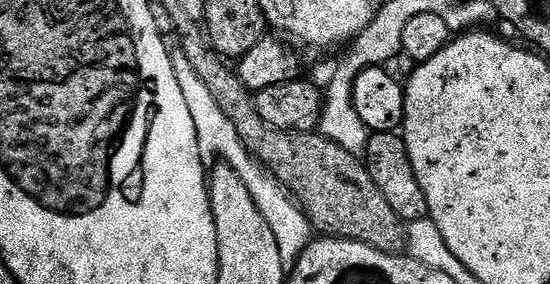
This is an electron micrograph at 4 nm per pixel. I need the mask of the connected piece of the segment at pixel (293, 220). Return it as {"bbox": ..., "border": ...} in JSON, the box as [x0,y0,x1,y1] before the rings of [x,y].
{"bbox":[171,50,313,266],"border":[[[182,50],[171,52],[173,74],[177,74],[177,82],[181,86],[181,95],[189,105],[189,115],[193,117],[193,126],[197,126],[197,142],[204,157],[216,156],[216,161],[227,164],[237,170],[237,178],[245,182],[253,202],[257,202],[257,210],[261,210],[261,218],[269,222],[269,230],[273,230],[273,238],[277,238],[277,250],[281,250],[281,262],[284,266],[293,266],[297,258],[305,251],[313,239],[313,229],[310,220],[295,202],[295,197],[288,192],[271,172],[268,172],[254,156],[248,152],[245,142],[241,142],[241,134],[237,134],[237,126],[217,106],[217,98],[213,98],[213,90],[205,86],[197,70],[193,70],[192,63]]]}

